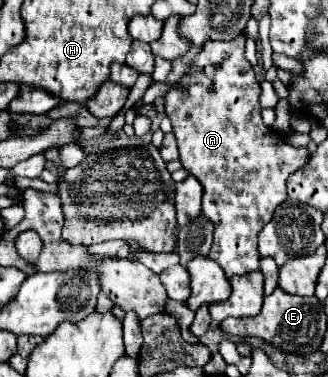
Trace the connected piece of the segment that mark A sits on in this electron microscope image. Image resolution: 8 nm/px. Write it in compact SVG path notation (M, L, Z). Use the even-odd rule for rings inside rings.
M245 36L233 38L229 42L207 42L201 54L193 60L189 72L181 80L179 88L165 94L165 112L173 124L173 134L179 146L179 160L183 168L195 176L203 186L203 214L213 222L213 246L207 258L217 260L225 276L247 274L259 270L257 234L271 220L275 208L287 200L285 182L299 170L307 158L307 148L293 148L271 132L261 120L259 106L259 82L255 78L253 66L243 56Z

